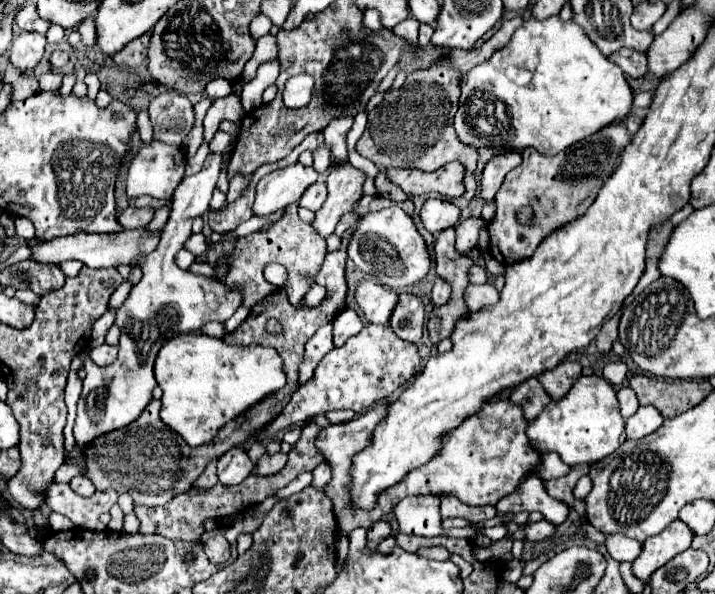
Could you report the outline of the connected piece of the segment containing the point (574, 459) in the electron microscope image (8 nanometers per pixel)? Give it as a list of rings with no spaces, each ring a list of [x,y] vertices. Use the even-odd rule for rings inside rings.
[[[591,374],[581,376],[575,386],[563,396],[563,400],[551,402],[535,420],[531,420],[527,426],[527,438],[537,452],[557,452],[569,466],[581,462],[595,464],[619,448],[623,428],[625,420],[619,412],[619,402],[613,386],[605,378]],[[551,406],[561,408],[561,422],[553,422],[549,418]]]

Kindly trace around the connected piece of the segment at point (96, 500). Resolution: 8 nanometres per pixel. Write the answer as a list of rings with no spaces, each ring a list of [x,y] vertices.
[[[53,482],[45,494],[45,500],[53,512],[67,516],[74,527],[96,532],[106,529],[100,516],[109,512],[109,508],[117,502],[117,492],[105,490],[93,494],[91,498],[81,498],[71,490],[69,484]]]

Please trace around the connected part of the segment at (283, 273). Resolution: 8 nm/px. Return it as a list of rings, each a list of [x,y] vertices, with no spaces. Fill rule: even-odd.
[[[279,264],[265,266],[265,278],[267,278],[273,286],[281,288],[287,283],[287,270],[285,270],[285,266],[279,266]]]

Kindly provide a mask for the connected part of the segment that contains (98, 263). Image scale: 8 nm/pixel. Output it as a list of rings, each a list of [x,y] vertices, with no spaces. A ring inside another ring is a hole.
[[[125,230],[119,234],[73,234],[71,238],[55,238],[49,242],[39,242],[35,248],[31,248],[33,262],[39,264],[61,264],[65,260],[79,260],[89,268],[111,268],[117,264],[129,264],[133,258],[145,258],[155,250],[155,244],[159,244],[159,232],[145,232],[139,230]]]

